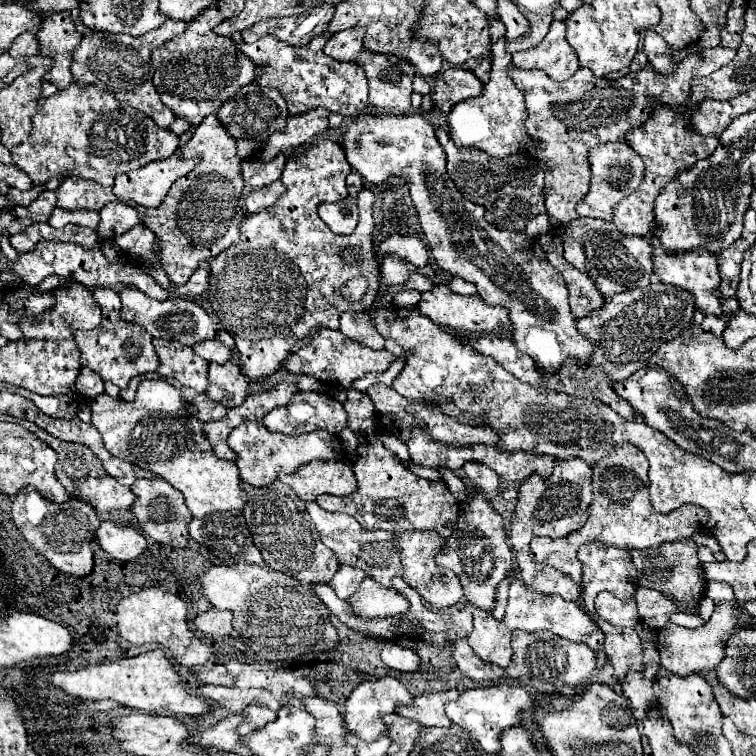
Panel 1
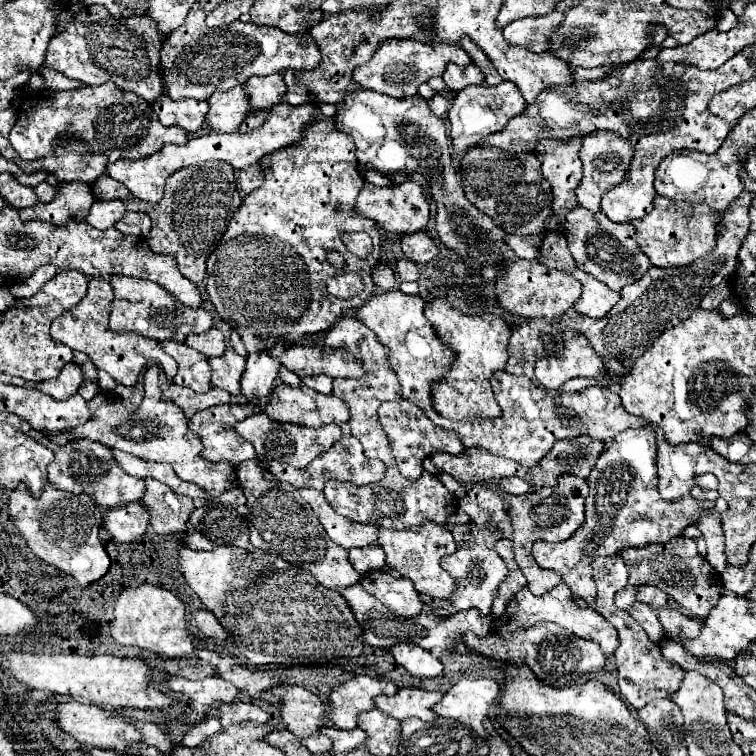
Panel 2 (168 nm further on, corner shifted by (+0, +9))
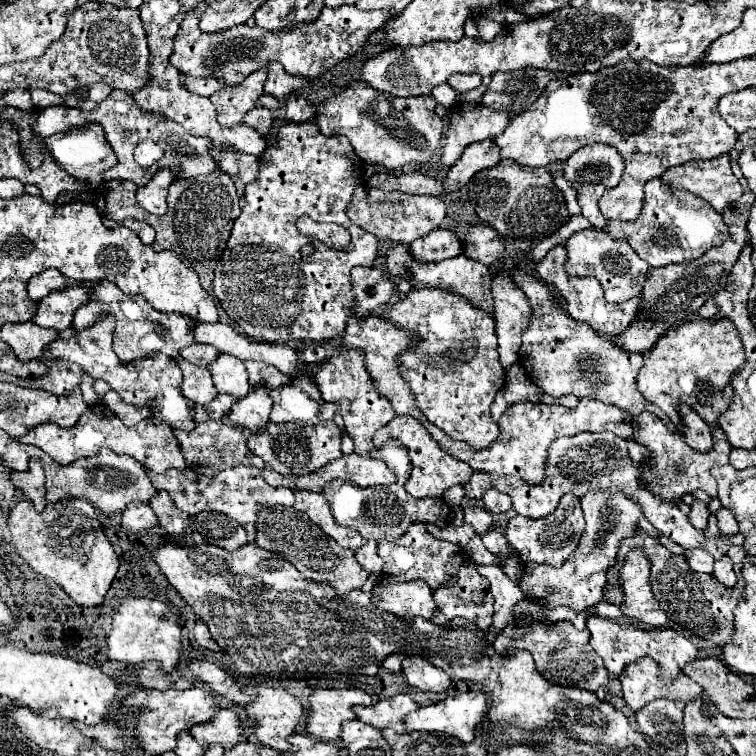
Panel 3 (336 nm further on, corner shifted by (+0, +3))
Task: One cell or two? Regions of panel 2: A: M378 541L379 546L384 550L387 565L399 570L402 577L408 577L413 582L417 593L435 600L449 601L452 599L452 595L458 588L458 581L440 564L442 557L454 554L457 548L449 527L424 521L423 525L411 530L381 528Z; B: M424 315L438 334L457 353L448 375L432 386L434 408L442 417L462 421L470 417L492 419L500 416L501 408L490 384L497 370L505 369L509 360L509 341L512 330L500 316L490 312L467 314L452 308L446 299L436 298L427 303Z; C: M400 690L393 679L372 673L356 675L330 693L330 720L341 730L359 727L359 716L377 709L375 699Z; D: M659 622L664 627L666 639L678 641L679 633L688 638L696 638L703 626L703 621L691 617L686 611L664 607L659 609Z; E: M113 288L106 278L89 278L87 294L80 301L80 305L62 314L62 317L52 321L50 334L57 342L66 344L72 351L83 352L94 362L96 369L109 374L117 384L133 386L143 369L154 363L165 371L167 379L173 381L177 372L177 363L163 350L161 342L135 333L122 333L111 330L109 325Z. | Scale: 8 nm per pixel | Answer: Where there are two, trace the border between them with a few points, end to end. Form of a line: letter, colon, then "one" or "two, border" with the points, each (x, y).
A: one
B: one
C: one
D: one
E: one

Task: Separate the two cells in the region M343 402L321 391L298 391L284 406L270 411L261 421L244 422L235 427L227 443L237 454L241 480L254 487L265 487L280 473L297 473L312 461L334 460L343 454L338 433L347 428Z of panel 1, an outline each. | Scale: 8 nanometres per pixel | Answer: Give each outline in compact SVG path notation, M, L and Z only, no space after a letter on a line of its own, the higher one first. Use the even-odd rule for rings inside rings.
M298 391L297 394L292 395L292 400L284 406L277 407L270 411L261 420L261 423L268 430L288 436L300 436L306 433L312 433L316 430L329 431L331 435L337 435L343 429L347 428L347 413L344 410L343 402L330 397L321 391Z
M261 421L244 422L235 427L227 437L227 443L237 454L241 480L254 487L265 487L276 480L280 473L297 473L301 467L312 461L334 460L343 454L342 443L337 435L329 431L316 430L300 436L288 436L268 430Z

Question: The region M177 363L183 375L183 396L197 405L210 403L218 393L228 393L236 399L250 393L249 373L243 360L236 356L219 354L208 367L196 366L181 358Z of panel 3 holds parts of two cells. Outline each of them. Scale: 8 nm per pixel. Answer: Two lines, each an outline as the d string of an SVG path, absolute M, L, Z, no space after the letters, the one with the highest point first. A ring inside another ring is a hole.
M219 354L207 368L212 373L217 392L231 394L236 399L244 398L250 393L249 373L243 360L236 359L236 356Z
M181 358L177 359L177 363L183 375L181 385L183 396L197 405L210 403L219 393L216 391L210 369L196 366Z

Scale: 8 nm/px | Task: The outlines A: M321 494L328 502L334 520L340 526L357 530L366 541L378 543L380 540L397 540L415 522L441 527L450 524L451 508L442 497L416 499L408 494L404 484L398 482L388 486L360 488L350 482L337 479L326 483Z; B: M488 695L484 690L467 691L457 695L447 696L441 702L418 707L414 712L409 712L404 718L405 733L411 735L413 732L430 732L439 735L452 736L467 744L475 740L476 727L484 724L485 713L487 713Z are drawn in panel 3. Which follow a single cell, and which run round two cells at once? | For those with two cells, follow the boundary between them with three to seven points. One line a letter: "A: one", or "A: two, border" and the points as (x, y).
A: one
B: one

